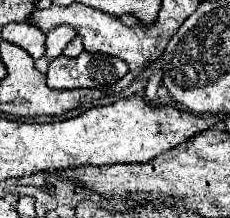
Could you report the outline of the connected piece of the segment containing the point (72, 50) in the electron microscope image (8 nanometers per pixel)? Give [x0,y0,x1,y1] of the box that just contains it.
[47,36,129,90]

